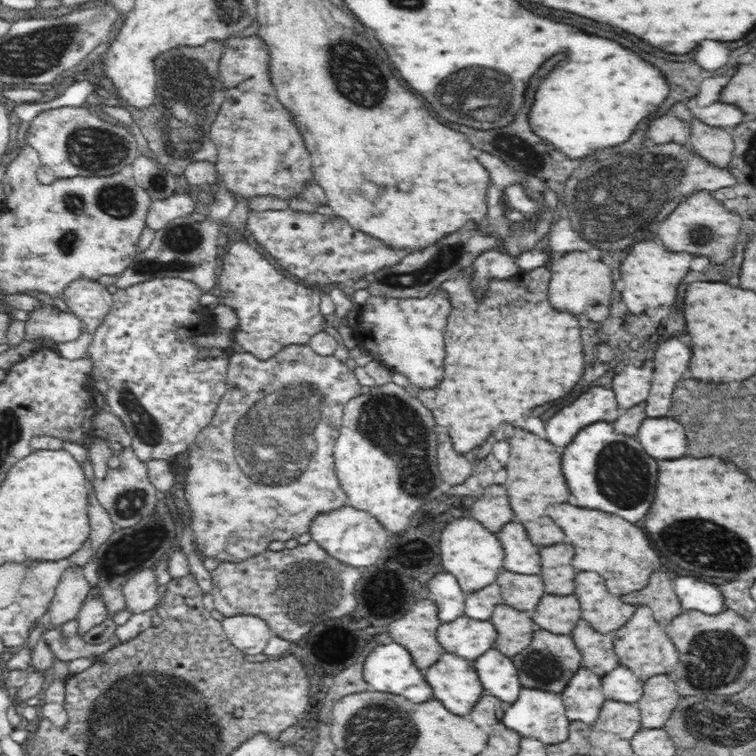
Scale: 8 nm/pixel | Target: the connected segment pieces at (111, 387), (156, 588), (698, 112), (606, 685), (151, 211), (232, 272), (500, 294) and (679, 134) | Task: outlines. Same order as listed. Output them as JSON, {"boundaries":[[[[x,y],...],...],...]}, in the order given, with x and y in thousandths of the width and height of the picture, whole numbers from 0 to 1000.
{"boundaries":[[[[220,365],[220,368],[193,370],[177,376],[177,378],[172,378],[172,381],[157,380],[153,388],[149,389],[149,401],[146,413],[143,413],[138,423],[132,427],[132,431],[130,431],[130,435],[123,440],[123,452],[118,466],[122,471],[124,491],[132,496],[143,509],[143,519],[140,519],[142,536],[144,537],[143,544],[153,549],[153,552],[164,560],[175,581],[172,591],[188,611],[194,612],[196,608],[234,610],[238,601],[250,593],[253,585],[259,582],[261,574],[278,561],[288,541],[288,534],[299,521],[299,500],[304,471],[302,463],[291,460],[262,462],[262,459],[259,459],[259,447],[267,447],[267,442],[280,437],[279,418],[275,413],[270,413],[270,407],[265,403],[265,392],[270,388],[272,386],[265,384],[258,377],[258,373],[241,370],[239,368],[225,368],[224,365]]],[[[188,753],[175,761],[161,776],[167,804],[175,813],[205,806],[210,796],[212,775],[206,771],[204,753]]],[[[919,128],[906,134],[906,139],[917,156],[931,161],[942,169],[970,169],[981,161],[981,148],[971,146],[971,140],[963,140],[951,132],[934,140],[923,140]]],[[[815,881],[810,889],[795,896],[795,902],[804,925],[841,930],[849,923],[847,899],[825,881]]],[[[233,254],[217,265],[204,265],[194,278],[192,302],[208,306],[230,288],[251,286],[257,280],[258,269],[249,257]]],[[[307,313],[300,337],[295,339],[294,357],[288,365],[290,402],[298,402],[310,409],[315,419],[311,433],[311,454],[323,467],[333,468],[343,476],[356,476],[370,463],[382,456],[409,456],[409,451],[422,442],[426,433],[426,414],[423,414],[422,386],[411,380],[397,377],[370,362],[347,336],[339,331],[339,324],[332,319]]],[[[725,352],[706,354],[698,360],[685,360],[668,372],[648,370],[648,389],[643,386],[643,399],[627,399],[623,384],[622,357],[618,356],[585,373],[582,380],[594,389],[598,413],[590,429],[590,500],[579,516],[556,519],[552,528],[569,540],[577,550],[579,563],[590,563],[598,579],[601,595],[608,601],[648,585],[664,563],[680,563],[680,558],[696,558],[706,548],[709,537],[722,537],[722,532],[746,526],[772,497],[772,468],[767,455],[767,431],[757,415],[738,415],[725,399],[724,384],[729,358]]],[[[880,151],[860,163],[854,185],[860,190],[880,192],[881,188],[907,190],[913,180],[913,161],[902,160],[889,151]]]]}

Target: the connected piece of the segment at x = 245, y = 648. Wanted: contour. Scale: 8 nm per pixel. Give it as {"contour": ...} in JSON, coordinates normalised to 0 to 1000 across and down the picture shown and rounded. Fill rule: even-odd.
{"contour":[[[313,813],[296,817],[292,824],[306,852],[323,866],[347,865],[352,852],[357,849],[358,832],[344,816]]]}

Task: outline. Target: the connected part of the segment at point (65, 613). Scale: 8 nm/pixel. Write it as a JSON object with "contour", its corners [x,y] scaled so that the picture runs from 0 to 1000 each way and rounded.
{"contour":[[[93,749],[82,759],[58,820],[78,831],[82,825],[102,819],[120,776],[108,758],[108,750]]]}

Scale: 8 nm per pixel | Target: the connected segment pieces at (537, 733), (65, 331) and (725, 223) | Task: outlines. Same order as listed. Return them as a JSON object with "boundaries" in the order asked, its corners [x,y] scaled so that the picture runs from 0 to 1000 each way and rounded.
{"boundaries":[[[[690,910],[685,926],[672,933],[667,942],[665,956],[672,963],[685,967],[693,976],[709,976],[721,985],[738,984],[751,976],[751,959],[755,954],[747,946],[747,939],[742,917]]],[[[56,399],[48,410],[37,411],[38,422],[32,425],[33,451],[95,452],[115,440],[114,429],[91,411],[78,411]]],[[[929,251],[907,261],[905,267],[894,272],[892,283],[876,296],[870,296],[870,315],[889,333],[913,333],[921,339],[937,339],[947,349],[958,349],[966,341],[966,333],[974,325],[974,315],[981,302],[981,288],[964,279],[954,266],[946,263],[938,253]]]]}

